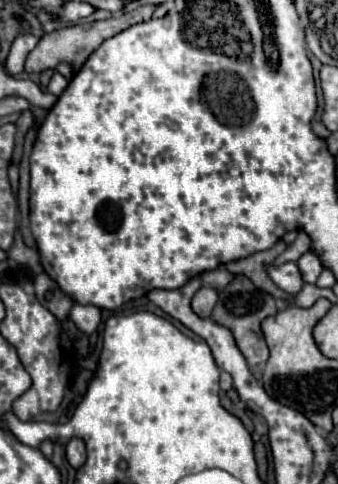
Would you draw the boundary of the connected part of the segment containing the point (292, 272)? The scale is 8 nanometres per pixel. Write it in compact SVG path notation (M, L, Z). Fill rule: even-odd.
M285 263L281 267L269 267L269 277L273 279L275 285L279 285L283 291L295 295L303 287L303 277L297 267L297 263Z

